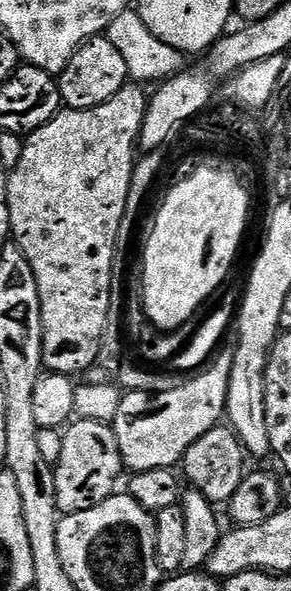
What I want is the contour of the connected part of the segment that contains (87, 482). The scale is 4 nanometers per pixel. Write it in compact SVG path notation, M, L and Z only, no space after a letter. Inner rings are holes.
M76 419L66 425L61 442L61 458L53 465L55 469L55 481L57 482L57 506L63 516L72 516L81 510L93 510L101 502L116 495L115 483L119 475L124 475L123 459L117 446L117 434L110 423L101 420Z

